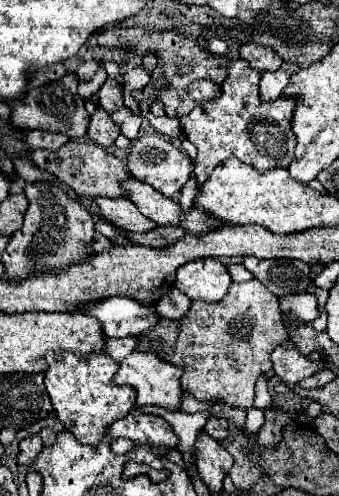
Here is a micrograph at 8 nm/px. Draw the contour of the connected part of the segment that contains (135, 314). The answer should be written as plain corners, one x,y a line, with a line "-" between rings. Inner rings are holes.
125,297
101,299
93,307
81,307
81,313
95,317
107,337
137,337
161,317
155,313
155,307

